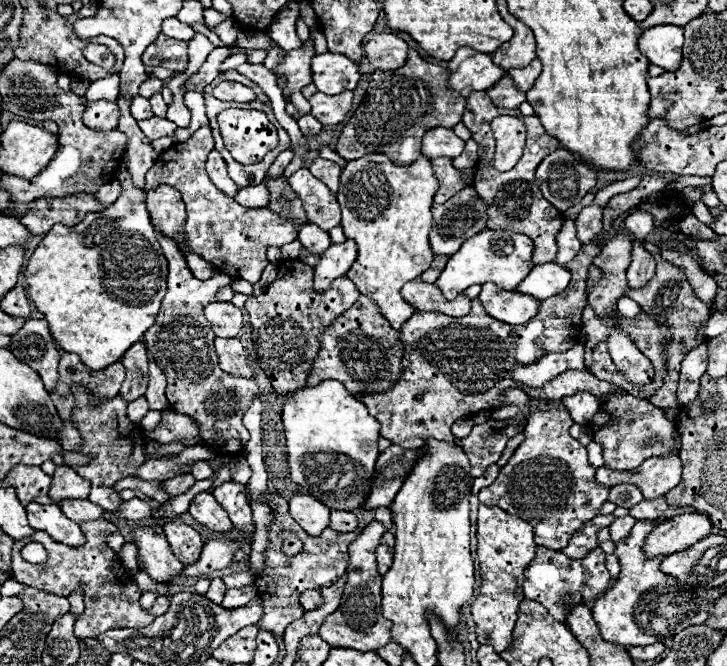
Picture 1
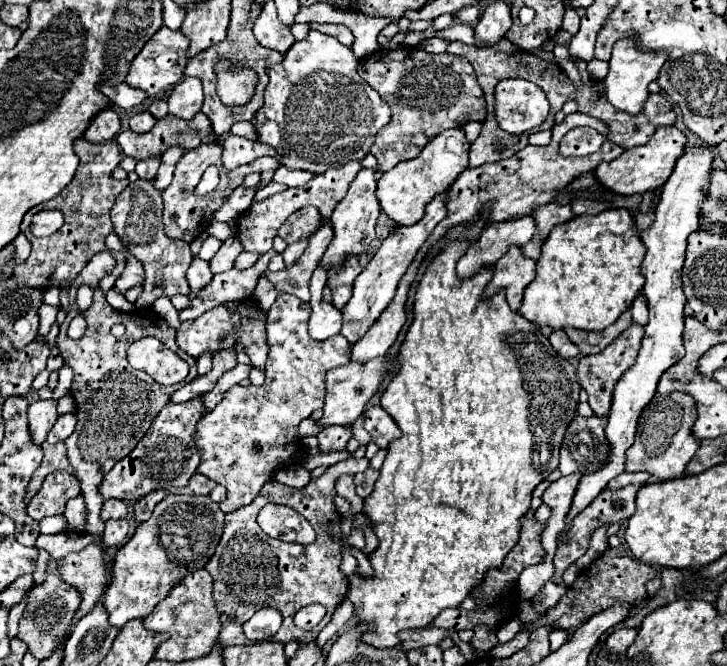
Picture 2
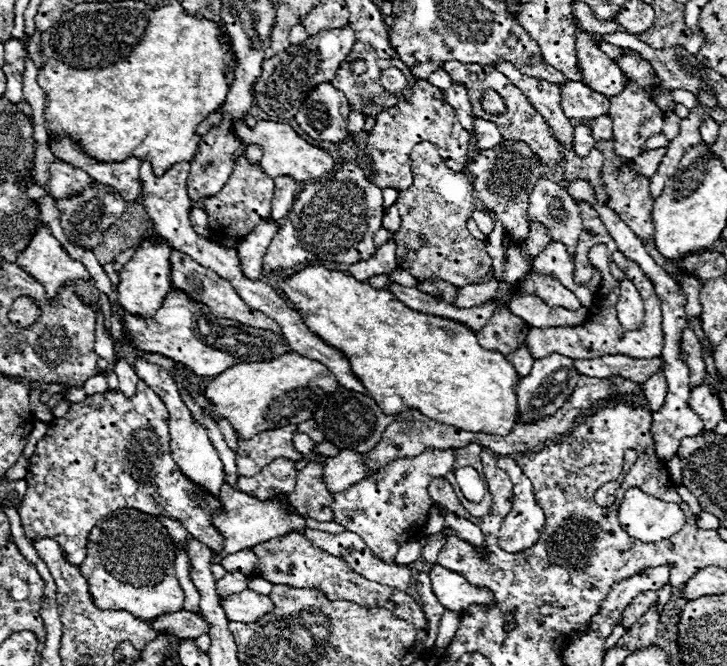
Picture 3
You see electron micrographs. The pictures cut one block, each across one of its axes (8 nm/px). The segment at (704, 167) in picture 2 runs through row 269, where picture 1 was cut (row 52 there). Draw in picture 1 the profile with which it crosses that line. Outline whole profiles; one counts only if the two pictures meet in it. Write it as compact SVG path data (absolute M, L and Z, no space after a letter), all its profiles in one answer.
M656 26L642 32L638 38L640 52L666 72L676 72L682 62L684 30L680 26Z

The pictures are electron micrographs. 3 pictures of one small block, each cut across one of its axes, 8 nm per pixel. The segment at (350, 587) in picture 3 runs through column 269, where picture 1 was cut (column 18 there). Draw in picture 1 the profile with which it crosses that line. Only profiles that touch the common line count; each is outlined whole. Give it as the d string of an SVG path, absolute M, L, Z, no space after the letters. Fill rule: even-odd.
M90 520L80 522L82 532L86 534L86 544L72 548L66 544L60 544L52 540L46 532L36 532L32 536L26 536L24 540L16 540L12 548L12 578L30 586L38 588L50 594L58 596L70 596L78 588L84 592L86 610L78 616L74 634L76 638L98 638L102 632L112 628L144 628L156 620L156 616L162 616L168 610L168 598L158 598L150 610L140 608L140 588L134 584L132 576L126 572L126 568L120 564L118 554L112 552L108 546L108 536L112 530L120 530L116 524L106 520ZM40 542L48 550L48 562L46 564L30 564L20 556L20 550L30 544Z

